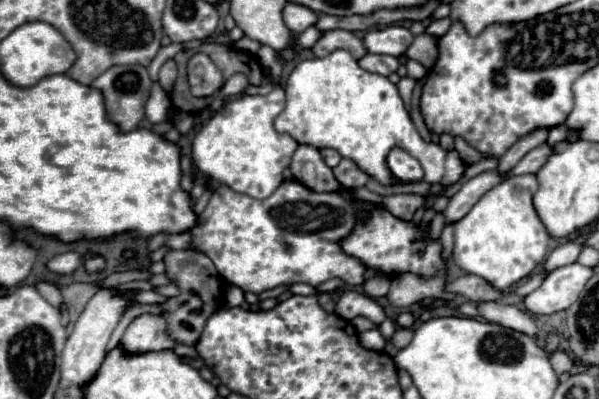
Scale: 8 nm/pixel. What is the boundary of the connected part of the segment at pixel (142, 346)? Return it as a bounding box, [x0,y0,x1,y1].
[120,315,178,355]

